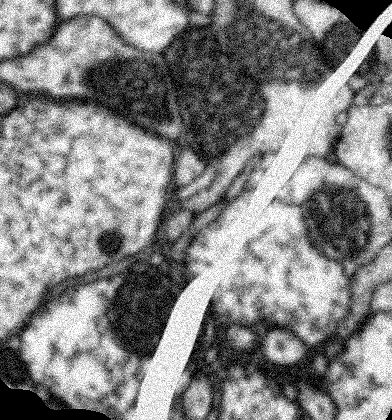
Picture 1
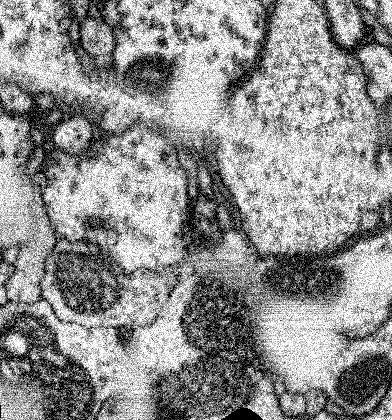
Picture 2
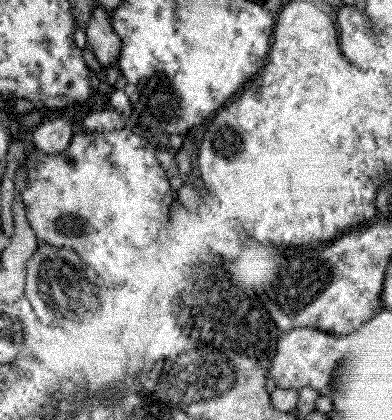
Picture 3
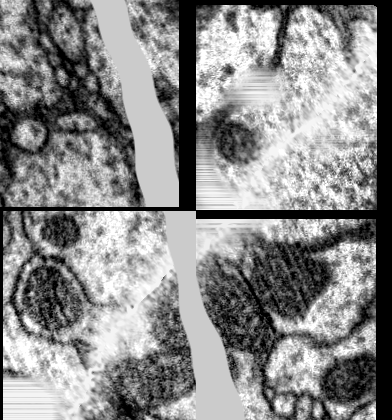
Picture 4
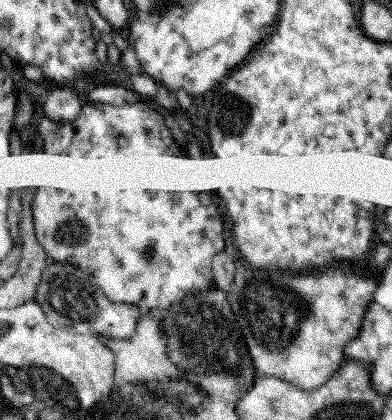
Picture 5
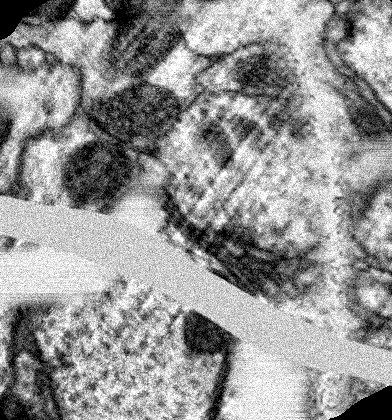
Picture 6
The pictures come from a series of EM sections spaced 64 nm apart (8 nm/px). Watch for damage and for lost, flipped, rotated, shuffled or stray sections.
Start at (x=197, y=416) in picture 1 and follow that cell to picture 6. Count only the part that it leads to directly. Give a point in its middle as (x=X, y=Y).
(x=377, y=300)

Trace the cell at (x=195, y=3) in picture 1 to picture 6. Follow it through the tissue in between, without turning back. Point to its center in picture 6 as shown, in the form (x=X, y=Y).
(x=30, y=56)

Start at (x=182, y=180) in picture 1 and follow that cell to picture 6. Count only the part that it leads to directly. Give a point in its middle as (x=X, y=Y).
(x=152, y=172)

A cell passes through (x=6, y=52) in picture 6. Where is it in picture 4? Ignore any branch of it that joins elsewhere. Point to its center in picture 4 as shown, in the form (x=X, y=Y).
(x=304, y=408)

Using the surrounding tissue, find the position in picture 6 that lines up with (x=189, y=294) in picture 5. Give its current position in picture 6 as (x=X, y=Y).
(x=168, y=134)

